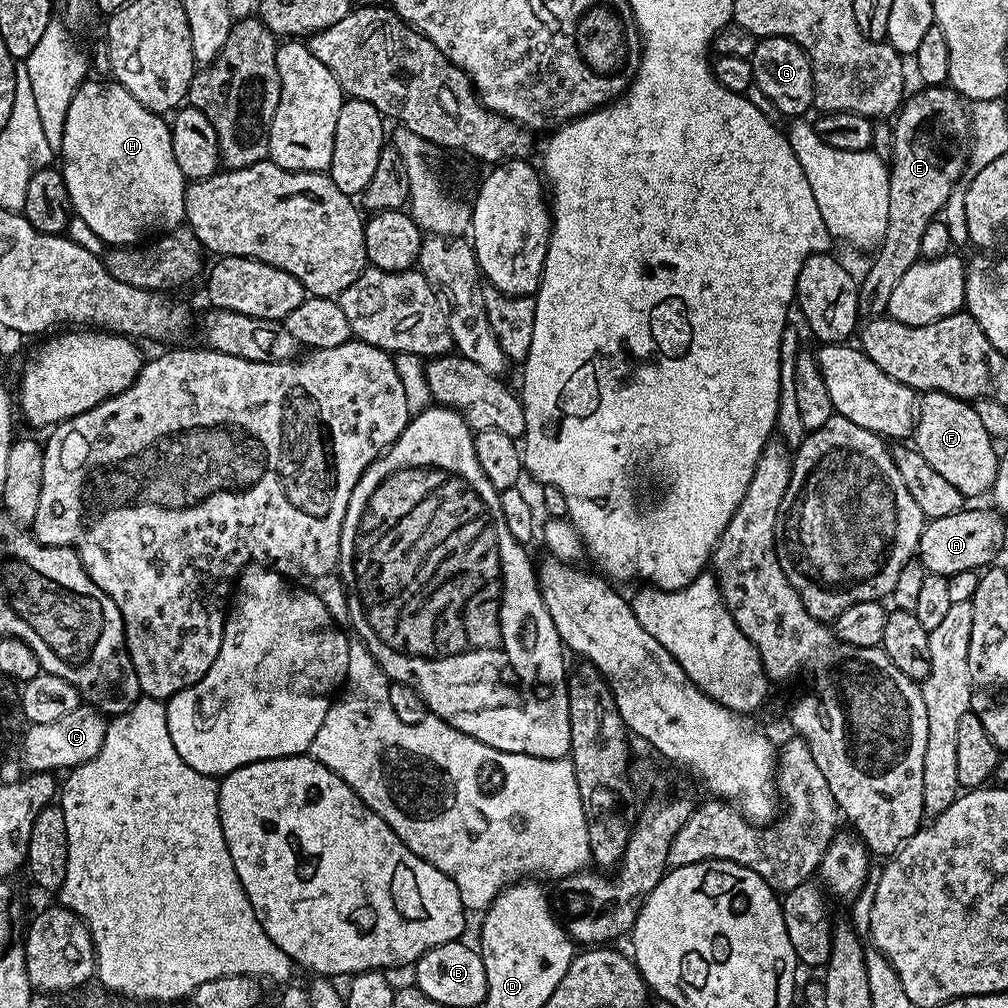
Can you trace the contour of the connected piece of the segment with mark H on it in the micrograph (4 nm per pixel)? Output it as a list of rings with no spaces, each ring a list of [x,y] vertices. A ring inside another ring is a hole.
[[[85,79],[66,110],[66,128],[58,149],[64,155],[68,203],[102,242],[136,246],[161,230],[181,227],[186,181],[174,162],[169,121],[138,102],[115,80],[92,79]]]

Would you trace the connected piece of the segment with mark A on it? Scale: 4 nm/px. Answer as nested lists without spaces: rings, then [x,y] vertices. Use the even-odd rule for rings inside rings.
[[[965,507],[937,520],[928,520],[920,536],[918,559],[933,576],[953,576],[959,572],[984,570],[1004,544],[1005,517],[999,511]]]

